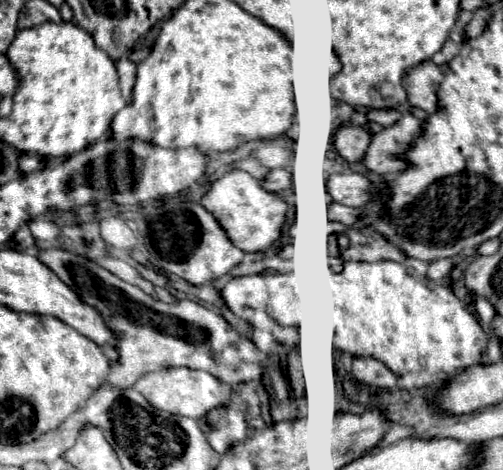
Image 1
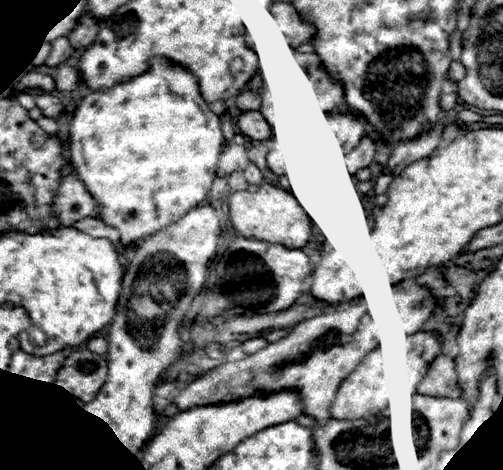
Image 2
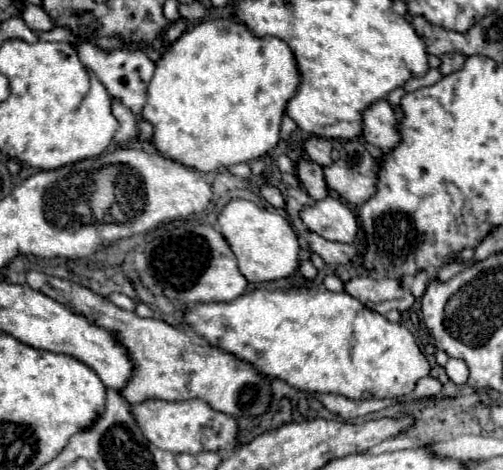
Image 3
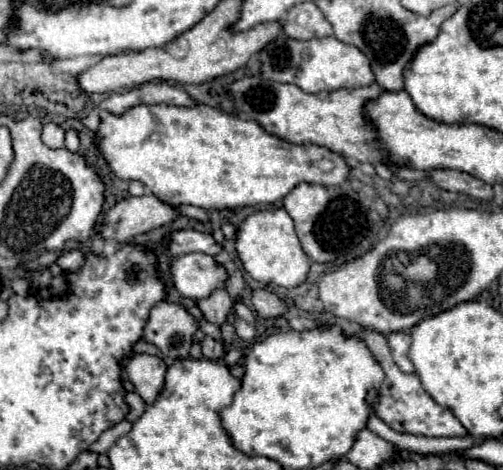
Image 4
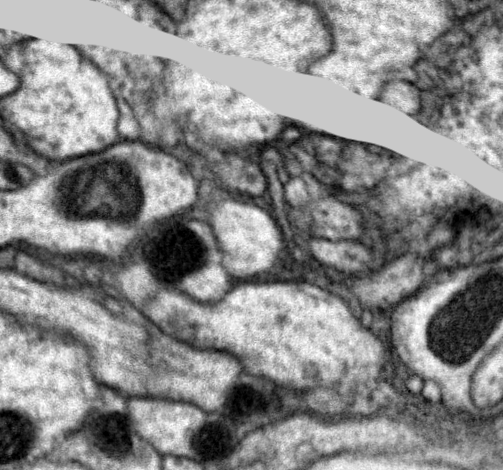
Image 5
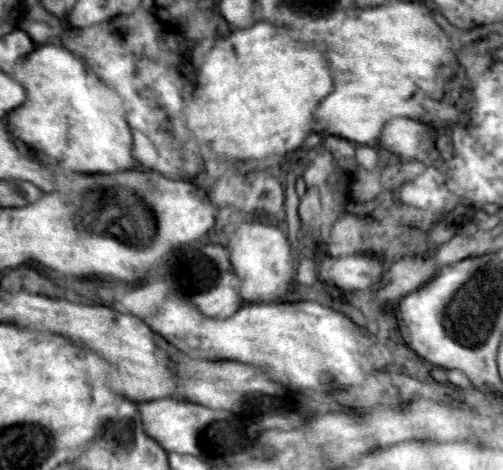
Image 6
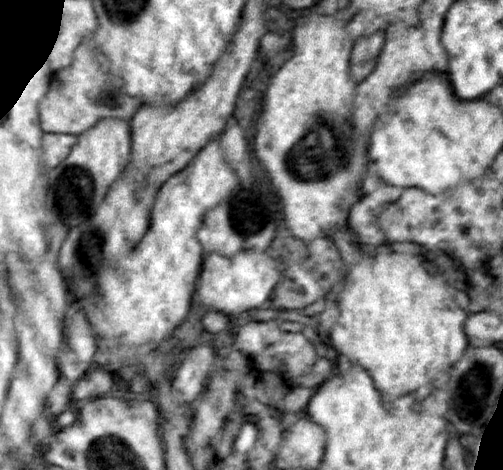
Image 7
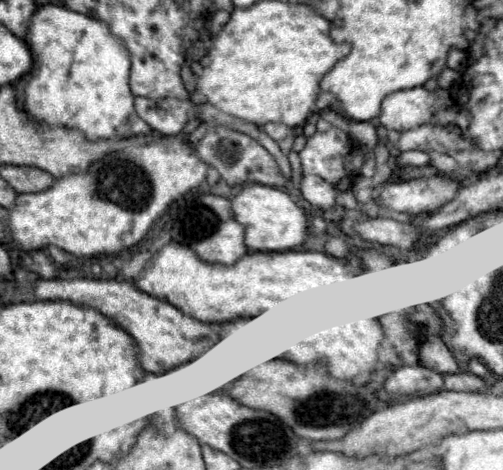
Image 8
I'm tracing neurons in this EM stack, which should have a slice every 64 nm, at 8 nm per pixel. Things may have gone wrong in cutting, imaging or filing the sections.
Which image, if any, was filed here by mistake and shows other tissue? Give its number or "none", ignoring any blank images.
none

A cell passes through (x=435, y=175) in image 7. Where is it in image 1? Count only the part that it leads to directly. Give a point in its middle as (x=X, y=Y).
(x=67, y=101)

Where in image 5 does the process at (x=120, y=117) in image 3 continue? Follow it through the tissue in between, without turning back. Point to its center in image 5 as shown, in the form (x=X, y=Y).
(x=129, y=129)

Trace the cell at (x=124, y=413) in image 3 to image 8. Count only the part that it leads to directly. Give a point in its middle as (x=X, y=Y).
(x=168, y=456)

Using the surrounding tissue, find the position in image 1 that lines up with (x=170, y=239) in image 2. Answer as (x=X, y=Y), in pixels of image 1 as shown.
(x=154, y=151)

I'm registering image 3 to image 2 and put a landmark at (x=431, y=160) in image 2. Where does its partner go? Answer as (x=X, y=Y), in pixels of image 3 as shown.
(x=367, y=314)

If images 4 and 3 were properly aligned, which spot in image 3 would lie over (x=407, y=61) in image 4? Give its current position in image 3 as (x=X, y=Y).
(x=106, y=418)

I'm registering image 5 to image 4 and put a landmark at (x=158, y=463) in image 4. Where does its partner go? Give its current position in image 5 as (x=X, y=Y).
(x=394, y=10)

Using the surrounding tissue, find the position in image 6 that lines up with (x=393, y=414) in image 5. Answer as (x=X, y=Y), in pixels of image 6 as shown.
(x=428, y=407)

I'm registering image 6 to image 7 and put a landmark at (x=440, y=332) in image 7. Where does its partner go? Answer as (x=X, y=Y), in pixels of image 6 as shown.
(x=260, y=49)

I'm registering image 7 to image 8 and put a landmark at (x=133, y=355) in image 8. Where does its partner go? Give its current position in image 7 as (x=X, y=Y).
(x=154, y=105)

